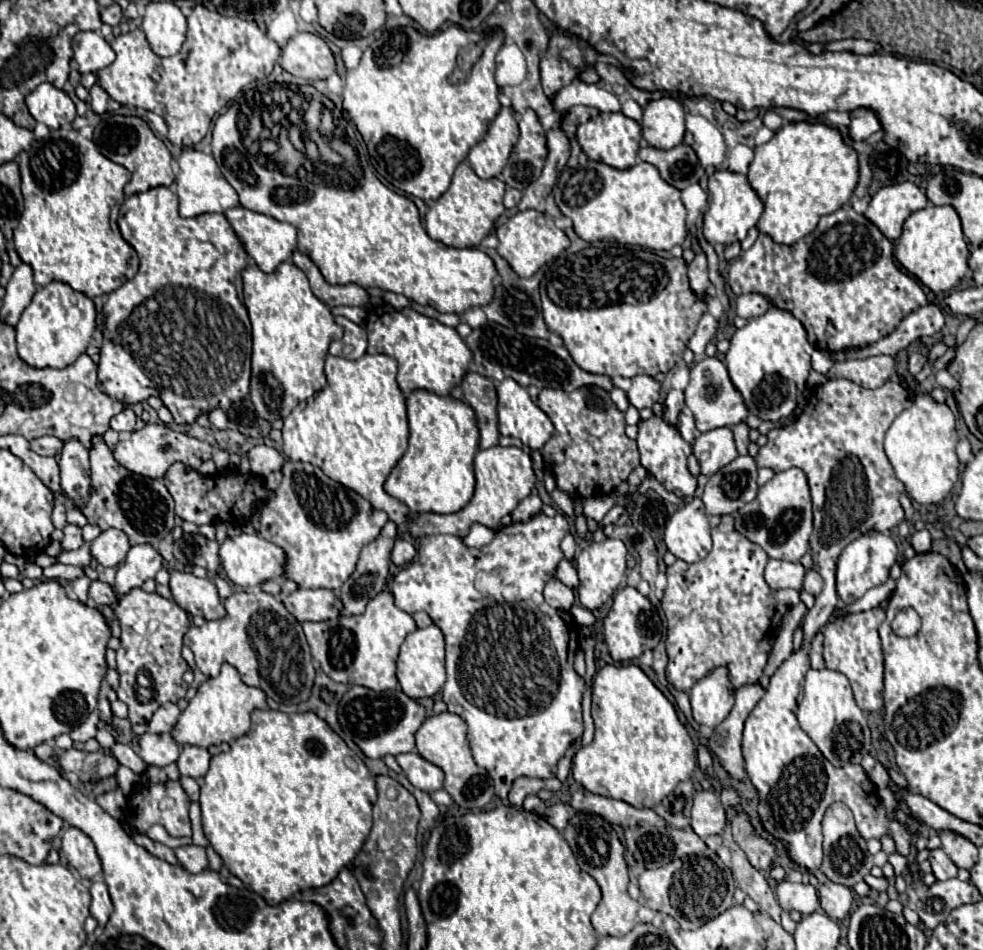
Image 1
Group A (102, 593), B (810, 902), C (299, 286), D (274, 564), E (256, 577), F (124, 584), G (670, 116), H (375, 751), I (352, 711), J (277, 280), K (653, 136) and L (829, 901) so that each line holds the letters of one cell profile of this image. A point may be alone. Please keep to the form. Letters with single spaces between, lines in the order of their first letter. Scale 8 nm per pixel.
A
B
C J
D E
F
G K
H I
L

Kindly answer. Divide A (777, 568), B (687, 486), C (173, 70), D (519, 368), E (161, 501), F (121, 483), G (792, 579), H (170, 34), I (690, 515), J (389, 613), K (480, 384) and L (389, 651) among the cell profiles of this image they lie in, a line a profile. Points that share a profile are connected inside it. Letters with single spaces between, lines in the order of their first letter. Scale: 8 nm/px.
A G
B
C
D
E F
H
I
J L
K

